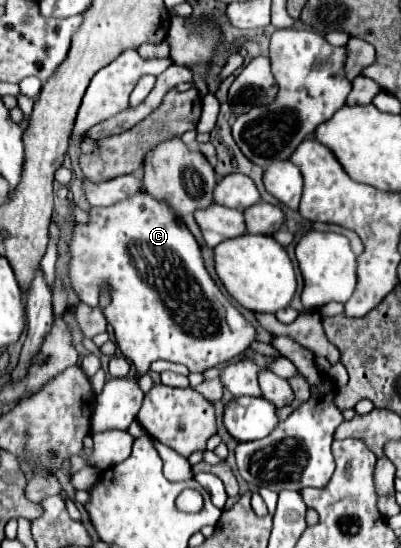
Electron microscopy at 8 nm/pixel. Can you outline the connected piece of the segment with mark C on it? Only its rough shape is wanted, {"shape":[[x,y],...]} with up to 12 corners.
{"shape":[[147,192],[91,208],[69,274],[137,368],[205,372],[255,328]]}

